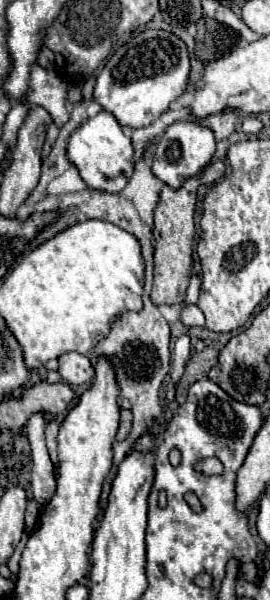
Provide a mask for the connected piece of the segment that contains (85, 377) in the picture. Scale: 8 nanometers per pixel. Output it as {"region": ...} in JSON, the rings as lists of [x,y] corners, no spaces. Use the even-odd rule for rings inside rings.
{"region":[[[64,353],[60,359],[60,369],[58,373],[62,375],[62,379],[72,385],[72,387],[80,387],[80,385],[88,385],[94,377],[94,367],[90,363],[90,359],[86,355],[80,353]]]}

